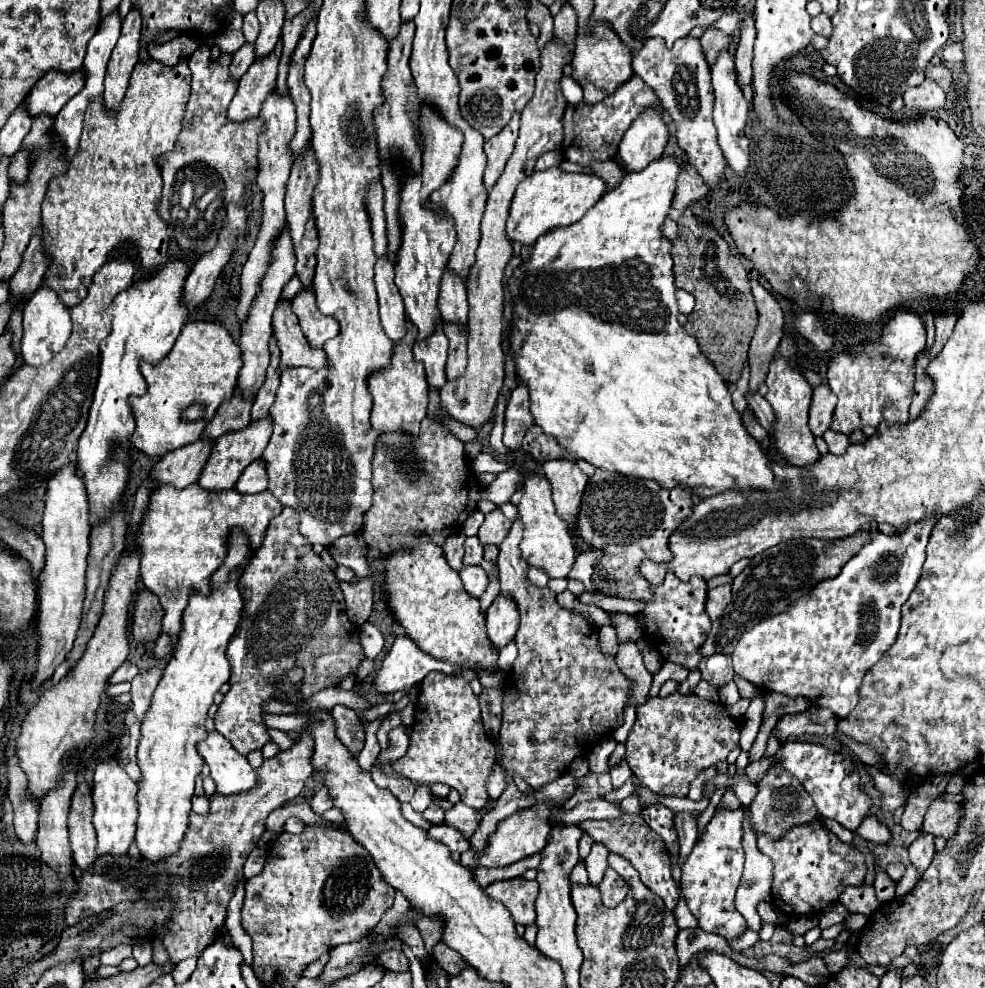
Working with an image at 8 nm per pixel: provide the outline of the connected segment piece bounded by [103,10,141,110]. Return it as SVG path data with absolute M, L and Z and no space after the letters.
M131 10L123 20L121 36L107 64L105 92L103 92L105 110L115 110L125 98L131 72L139 62L139 38L141 38L141 16L137 14L137 10Z

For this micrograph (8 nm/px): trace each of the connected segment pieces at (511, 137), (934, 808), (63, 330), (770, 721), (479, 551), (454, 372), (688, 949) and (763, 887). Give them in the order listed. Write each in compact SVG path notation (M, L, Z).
M515 114L511 118L511 122L501 130L501 134L493 136L491 140L485 142L485 154L487 154L487 168L483 174L483 184L487 190L493 188L493 184L497 182L497 178L501 176L507 158L511 156L515 142L517 142L517 134L519 134L519 114Z
M937 798L931 802L921 828L925 832L937 832L937 836L949 840L953 838L953 834L957 834L959 820L961 820L961 806L957 802L945 802Z
M39 288L33 298L23 308L23 338L21 338L21 350L23 360L29 366L45 366L45 362L51 362L55 354L59 354L71 336L71 316L69 310L61 304L57 294L49 288Z
M767 692L765 694L765 712L763 712L763 724L759 732L771 732L775 722L783 716L783 714L791 714L791 712L803 712L809 708L809 700L807 698L789 698L785 694L777 694L777 692Z
M477 536L467 538L465 540L465 556L463 556L463 564L481 564L483 560L483 546L479 542Z
M445 322L443 332L449 338L449 358L447 358L447 380L457 380L461 378L461 372L465 372L467 366L467 336L463 330L455 324Z
M693 928L693 930L679 930L677 940L675 940L675 948L677 948L677 956L679 956L679 972L685 970L685 966L691 962L693 954L697 950L713 950L713 952L725 952L731 958L739 958L737 952L733 952L727 942L721 936L715 934L707 934L701 928Z
M749 816L745 818L745 834L743 848L747 854L743 880L735 894L735 906L747 920L753 932L761 930L761 918L757 914L757 904L771 900L771 880L773 880L773 862L769 862L757 850L757 836L751 832Z

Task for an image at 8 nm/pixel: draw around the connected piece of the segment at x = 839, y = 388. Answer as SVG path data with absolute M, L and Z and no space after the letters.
M895 312L895 316L883 328L883 338L878 341L866 342L863 345L849 348L840 352L831 360L827 370L829 388L839 398L837 408L833 412L831 430L841 434L851 434L853 430L861 430L865 426L879 426L887 422L889 426L903 424L907 420L911 394L913 394L913 380L915 380L915 358L925 348L925 326L923 320L913 312Z

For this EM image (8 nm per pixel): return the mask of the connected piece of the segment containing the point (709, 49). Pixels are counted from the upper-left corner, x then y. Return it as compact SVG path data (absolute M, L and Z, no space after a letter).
M711 26L711 28L707 28L703 32L699 42L701 42L701 48L703 48L707 64L713 66L713 62L717 60L717 54L721 54L721 50L727 50L731 46L733 38L729 34L725 34L723 30L717 30L717 28Z

